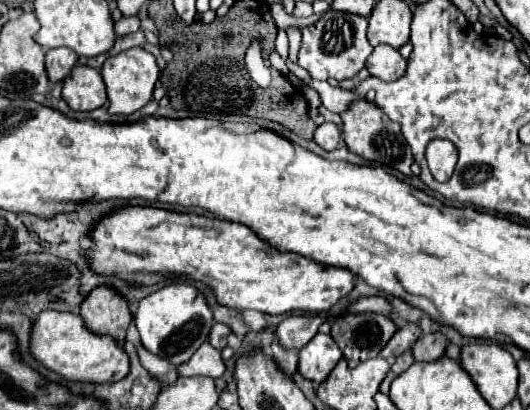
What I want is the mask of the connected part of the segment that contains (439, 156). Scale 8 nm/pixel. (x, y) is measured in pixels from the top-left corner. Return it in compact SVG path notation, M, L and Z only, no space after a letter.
M431 140L425 150L425 158L429 164L429 170L435 180L445 182L451 178L457 162L457 148L449 140Z

